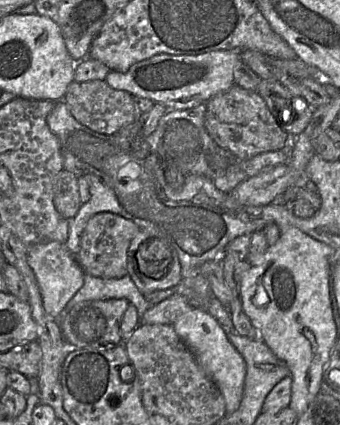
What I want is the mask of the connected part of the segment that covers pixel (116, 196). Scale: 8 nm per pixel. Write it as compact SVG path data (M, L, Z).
M57 101L52 111L47 116L47 124L49 129L52 133L56 135L60 143L61 154L63 158L63 169L66 171L70 171L73 173L77 178L78 177L85 177L89 182L90 187L90 199L83 203L76 214L76 216L69 220L69 236L65 242L65 246L71 252L71 254L76 255L80 249L80 238L81 234L90 220L90 218L101 212L110 212L117 215L120 215L126 219L133 221L137 224L140 228L155 228L163 234L164 225L159 220L170 220L169 208L176 207L177 201L179 201L180 196L182 194L182 185L185 180L189 176L204 176L214 179L214 173L210 168L209 165L209 152L214 149L214 145L217 145L214 140L210 137L208 132L206 131L204 120L205 120L205 113L206 113L206 104L200 104L193 108L184 109L184 110L168 110L168 112L160 119L156 130L150 134L149 136L138 136L132 139L126 139L118 135L104 135L97 132L92 131L88 127L79 123L71 114L67 104L64 101Z

